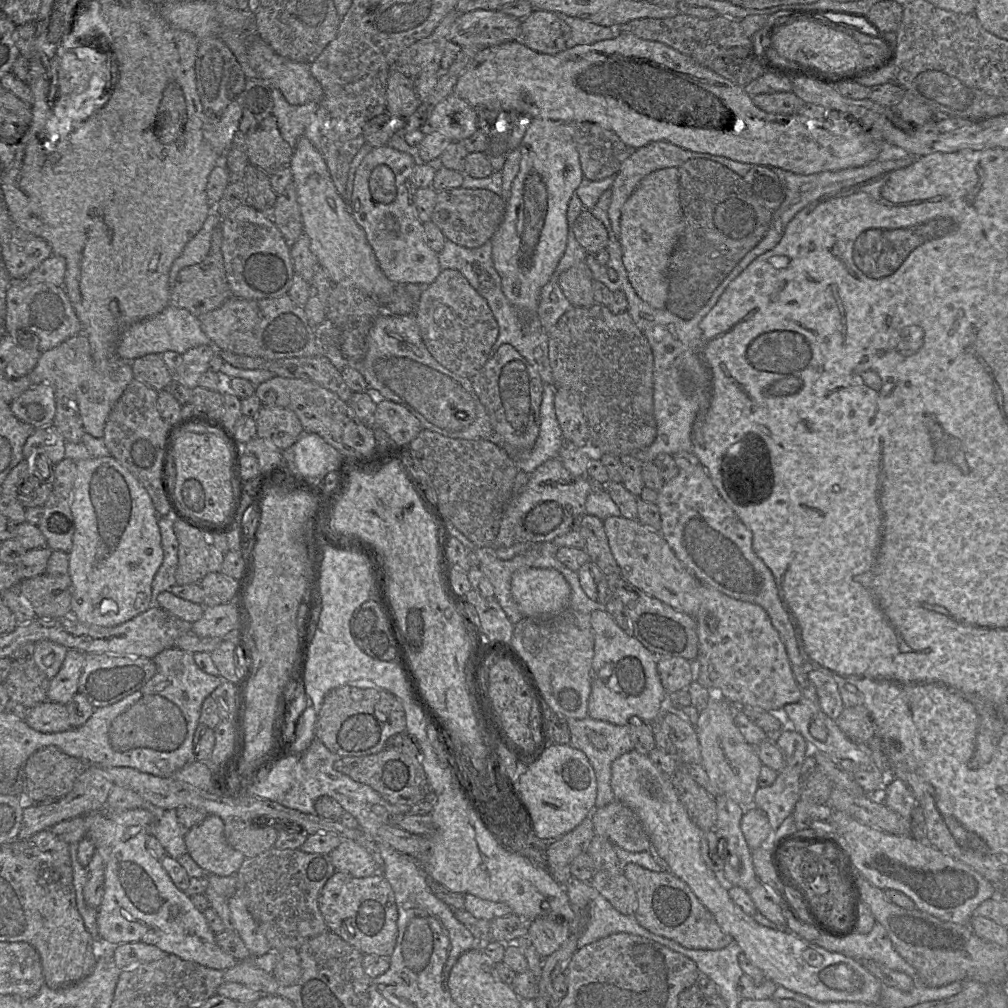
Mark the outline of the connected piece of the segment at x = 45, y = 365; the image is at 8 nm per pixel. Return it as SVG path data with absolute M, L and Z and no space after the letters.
M83 333L43 352L36 367L28 376L32 386L50 384L56 394L69 398L78 410L84 431L94 438L103 438L105 424L111 410L134 380L131 362L128 361L121 361L113 373L99 373L91 356L89 341Z

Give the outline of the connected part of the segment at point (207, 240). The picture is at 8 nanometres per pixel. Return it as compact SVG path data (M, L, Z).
M211 212L200 231L185 245L181 255L173 262L170 269L170 291L179 271L186 267L200 264L205 260L211 247L212 231L221 221L222 218L218 214Z

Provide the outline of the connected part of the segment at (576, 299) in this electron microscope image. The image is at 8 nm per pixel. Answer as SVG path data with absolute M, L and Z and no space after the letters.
M580 262L559 276L559 285L573 307L591 307L596 304L594 298L594 276L586 262Z

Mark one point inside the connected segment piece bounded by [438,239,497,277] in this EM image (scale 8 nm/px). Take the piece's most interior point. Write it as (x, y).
(453, 256)

